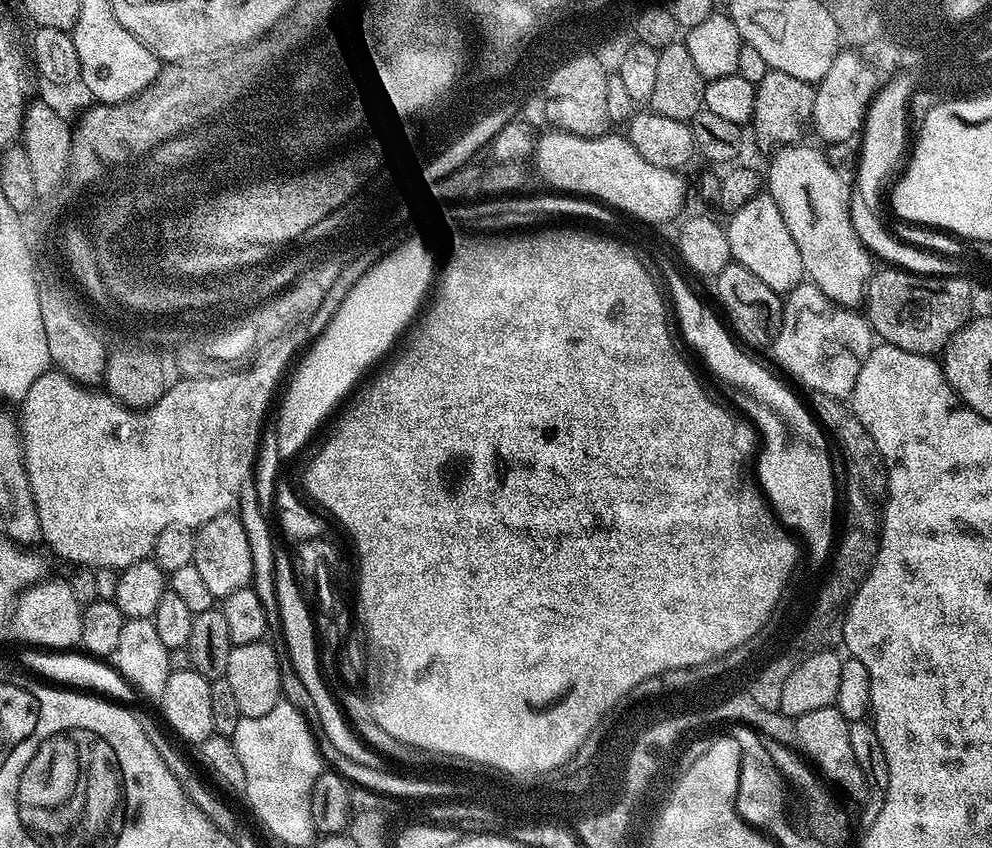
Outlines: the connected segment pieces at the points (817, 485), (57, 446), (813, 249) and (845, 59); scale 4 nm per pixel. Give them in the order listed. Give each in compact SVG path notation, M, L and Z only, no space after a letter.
M759 402L749 403L748 412L764 435L764 449L756 464L755 475L771 509L781 524L791 530L801 541L808 543L812 560L820 564L829 559L834 548L836 532L836 491L838 485L832 473L833 457L816 448L795 448L788 437L789 425L774 418L776 412Z
M49 370L41 374L38 382L30 386L22 403L19 405L18 423L20 438L24 441L24 465L30 478L30 490L34 494L34 506L38 510L40 535L43 543L48 543L64 560L73 560L73 565L87 566L93 570L113 568L119 570L139 560L149 559L153 555L158 534L166 530L166 526L174 526L174 522L182 522L182 526L199 529L201 524L210 522L210 518L218 518L224 512L232 512L237 503L236 495L221 490L216 484L216 472L210 463L210 442L216 433L218 418L218 394L214 394L213 386L205 379L180 378L176 385L165 387L164 393L149 408L128 408L121 400L108 395L107 391L95 392L95 387L85 386L59 370Z
M804 142L784 146L766 172L766 192L778 202L782 222L802 254L805 277L826 294L826 298L845 306L856 306L864 299L868 279L874 271L873 257L854 230L850 218L853 189L844 181L837 165L831 164L818 147L807 148Z
M842 50L834 62L830 62L830 70L826 70L826 74L815 85L815 90L812 124L817 134L828 144L851 141L861 135L867 110L877 95L878 72L862 62L857 51Z

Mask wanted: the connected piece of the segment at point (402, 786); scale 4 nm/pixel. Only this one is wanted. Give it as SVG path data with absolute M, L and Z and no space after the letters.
M270 628L268 630L266 643L278 654L282 700L296 707L302 718L308 723L309 732L313 736L317 750L320 752L320 757L331 771L343 776L349 785L357 788L366 788L386 797L391 797L393 792L444 792L444 788L440 788L440 778L419 780L416 776L399 776L396 772L387 772L383 766L362 766L362 762L354 762L354 758L346 758L346 754L342 754L342 750L337 750L334 742L330 742L326 729L322 727L322 721L318 718L318 709L315 708L313 700L310 699L310 693L306 691L306 685L303 684L302 678L298 678L298 670L294 670L294 662L290 662L288 648L280 648L280 643L283 641L284 638L278 638L278 628Z

